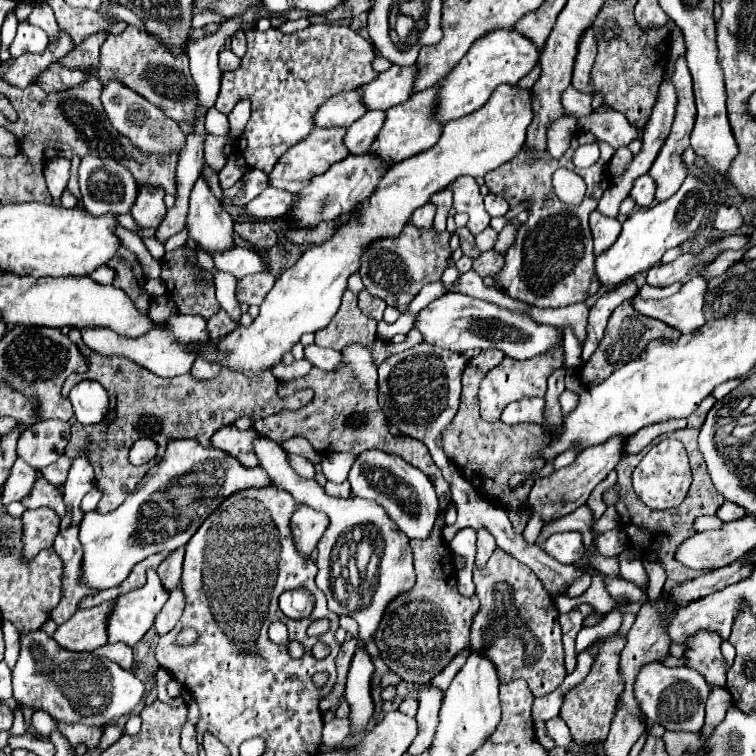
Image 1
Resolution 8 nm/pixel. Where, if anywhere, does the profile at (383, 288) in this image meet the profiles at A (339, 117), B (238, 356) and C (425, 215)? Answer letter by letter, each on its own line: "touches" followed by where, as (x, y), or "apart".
A: apart
B: touches (379, 240)
C: touches (419, 228)

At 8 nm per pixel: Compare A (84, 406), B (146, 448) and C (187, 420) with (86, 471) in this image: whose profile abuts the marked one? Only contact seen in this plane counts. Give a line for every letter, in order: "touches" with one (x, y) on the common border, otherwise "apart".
A: apart
B: apart
C: touches (89, 465)

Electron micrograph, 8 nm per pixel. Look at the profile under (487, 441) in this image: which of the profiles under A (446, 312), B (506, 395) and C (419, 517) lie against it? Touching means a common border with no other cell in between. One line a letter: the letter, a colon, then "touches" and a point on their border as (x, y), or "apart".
A: touches (495, 349)
B: touches (478, 399)
C: apart

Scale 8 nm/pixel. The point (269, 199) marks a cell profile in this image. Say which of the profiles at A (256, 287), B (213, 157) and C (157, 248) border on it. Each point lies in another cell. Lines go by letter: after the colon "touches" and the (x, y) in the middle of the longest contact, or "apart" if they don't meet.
A: apart
B: apart
C: apart

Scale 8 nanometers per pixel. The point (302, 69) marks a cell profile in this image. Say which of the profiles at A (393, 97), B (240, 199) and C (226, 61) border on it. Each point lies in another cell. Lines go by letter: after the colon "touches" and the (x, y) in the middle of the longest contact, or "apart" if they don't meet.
A: touches (367, 82)
B: touches (259, 169)
C: touches (234, 69)

